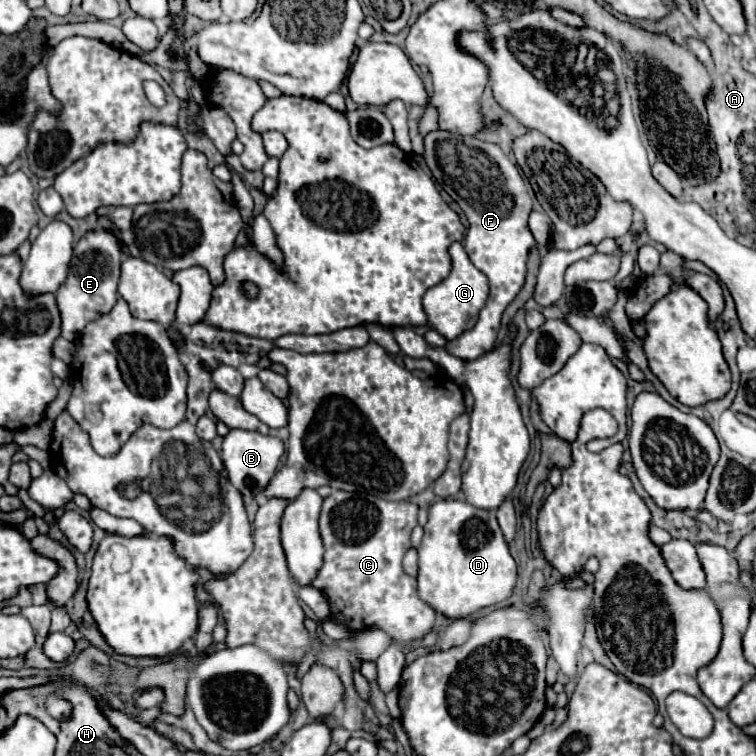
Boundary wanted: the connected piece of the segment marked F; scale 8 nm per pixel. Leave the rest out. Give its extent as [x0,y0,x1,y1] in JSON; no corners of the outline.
[425,129,537,361]

